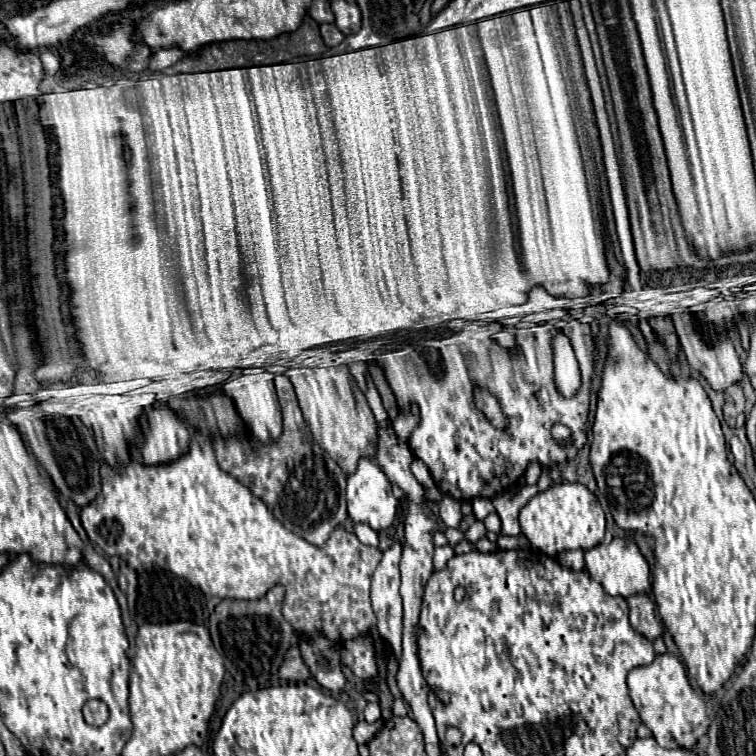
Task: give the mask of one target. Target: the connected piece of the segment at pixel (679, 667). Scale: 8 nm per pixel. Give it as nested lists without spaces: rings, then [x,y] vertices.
[[[663,653],[657,655],[651,665],[635,667],[627,677],[627,685],[643,725],[651,729],[653,737],[663,749],[675,749],[675,747],[693,749],[699,737],[707,733],[709,717],[705,713],[705,701],[703,701],[705,695],[703,691],[693,689],[689,685],[683,663],[675,655]]]

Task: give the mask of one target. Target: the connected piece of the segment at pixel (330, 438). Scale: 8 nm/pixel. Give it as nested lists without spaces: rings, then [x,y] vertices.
[[[347,365],[329,369],[287,369],[285,375],[295,387],[303,419],[313,439],[329,453],[329,457],[343,469],[345,475],[351,475],[357,469],[357,461],[361,457],[375,457],[377,421]]]

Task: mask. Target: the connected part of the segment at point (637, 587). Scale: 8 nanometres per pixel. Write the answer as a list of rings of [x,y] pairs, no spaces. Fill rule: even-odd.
[[[615,537],[609,545],[599,543],[593,549],[585,551],[585,571],[595,579],[597,583],[603,585],[605,593],[609,595],[621,595],[621,597],[631,597],[637,593],[645,593],[651,583],[649,583],[649,565],[645,557],[641,555],[639,547],[631,539],[621,539]]]

